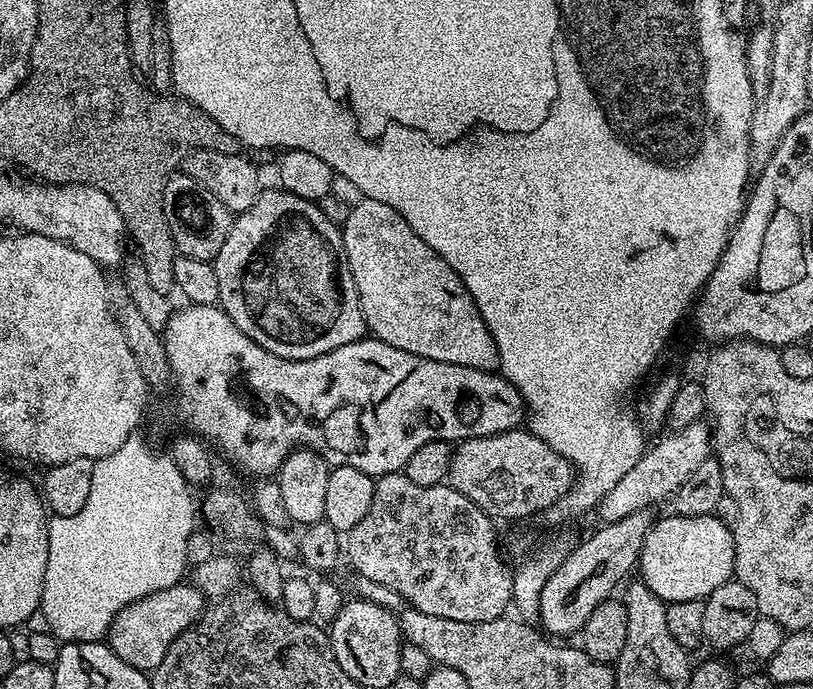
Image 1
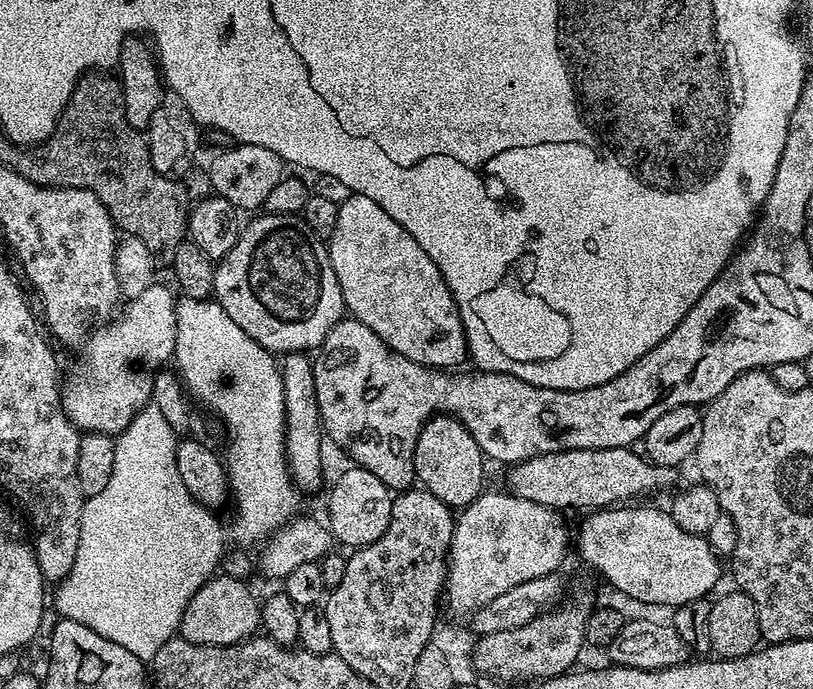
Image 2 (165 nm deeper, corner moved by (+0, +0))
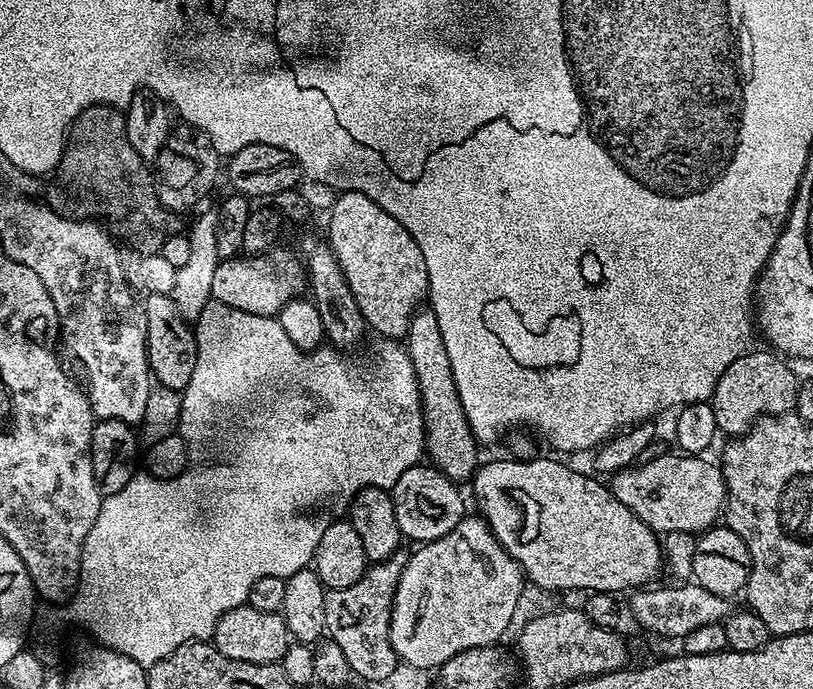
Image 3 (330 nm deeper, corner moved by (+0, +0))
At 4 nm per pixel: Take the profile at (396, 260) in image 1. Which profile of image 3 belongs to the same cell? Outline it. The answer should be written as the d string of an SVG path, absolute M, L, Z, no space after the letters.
M361 192L339 193L331 212L327 213L326 220L328 220L328 233L326 233L326 239L338 258L338 266L342 266L342 274L346 274L346 282L350 282L350 290L354 290L354 298L358 302L358 310L362 310L362 318L364 319L365 325L367 325L371 331L373 328L373 330L376 331L375 335L377 337L387 338L393 342L399 341L399 336L400 339L407 337L412 315L416 313L416 309L421 307L428 299L426 258L422 258L422 250L418 250L418 242L414 242L414 238L410 238L406 226L402 226L402 222L398 222L398 218L386 214L386 210L382 210L382 206L378 206L378 202L366 198L366 194L362 194Z

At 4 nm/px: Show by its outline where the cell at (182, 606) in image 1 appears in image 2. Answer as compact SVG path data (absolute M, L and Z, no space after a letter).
M213 576L190 598L180 623L179 639L206 646L230 646L257 635L261 631L261 601L247 587L245 581L233 576Z

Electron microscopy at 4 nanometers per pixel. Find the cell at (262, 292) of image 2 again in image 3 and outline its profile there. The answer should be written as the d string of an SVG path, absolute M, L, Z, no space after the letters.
M277 246L257 256L241 254L235 258L221 259L220 265L214 270L214 286L212 300L218 304L234 306L238 310L246 310L246 314L262 314L276 316L286 306L286 302L301 299L306 292L306 269L304 261L295 251L287 252L284 246Z

